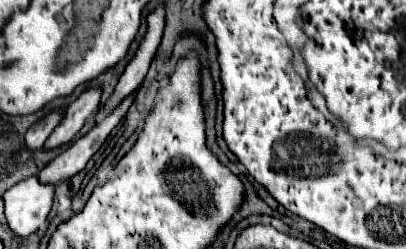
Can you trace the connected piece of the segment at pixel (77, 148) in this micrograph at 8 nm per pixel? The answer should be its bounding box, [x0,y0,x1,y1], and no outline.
[40,91,136,183]

